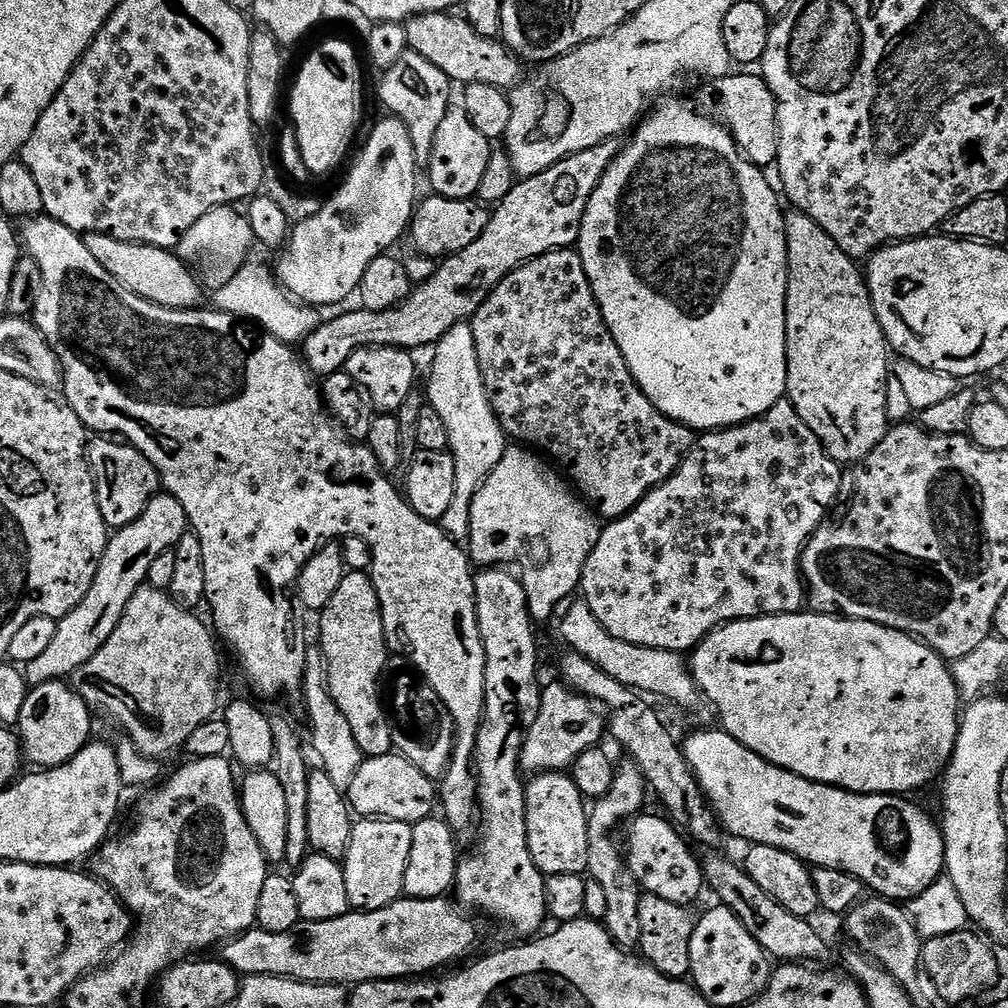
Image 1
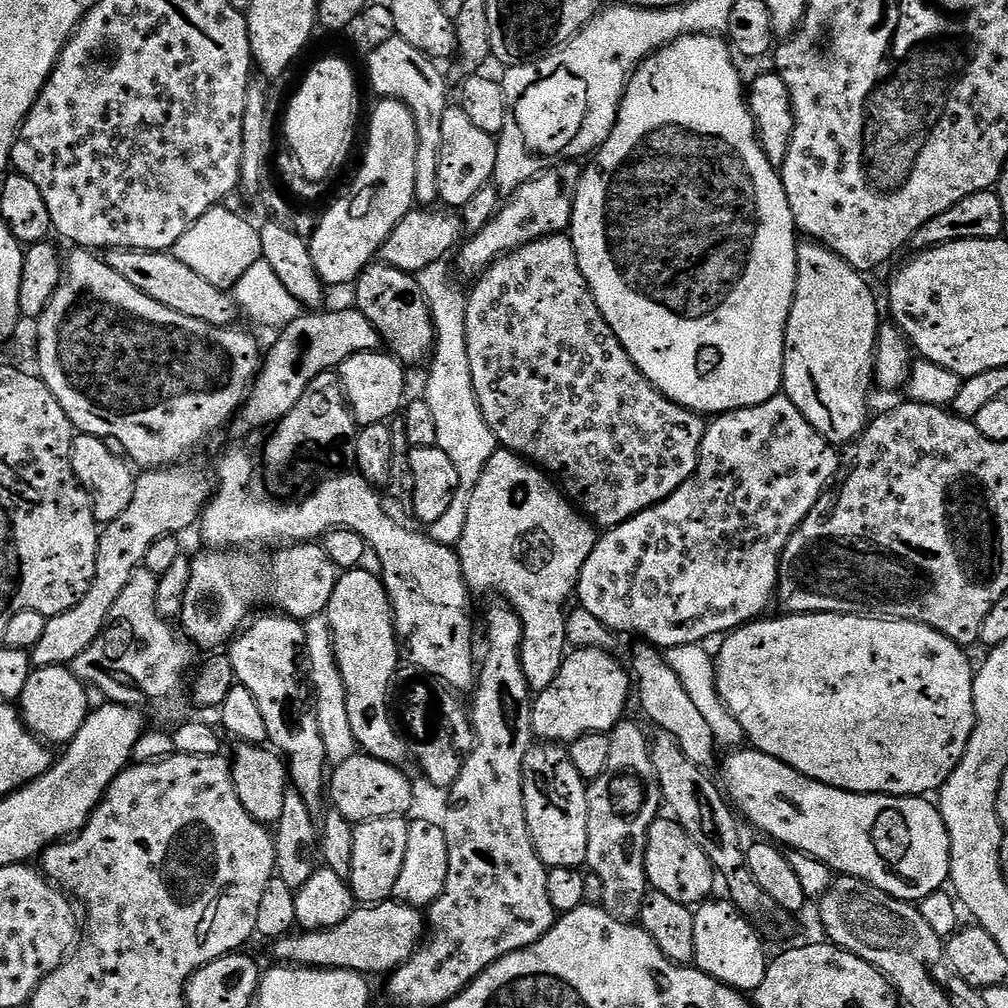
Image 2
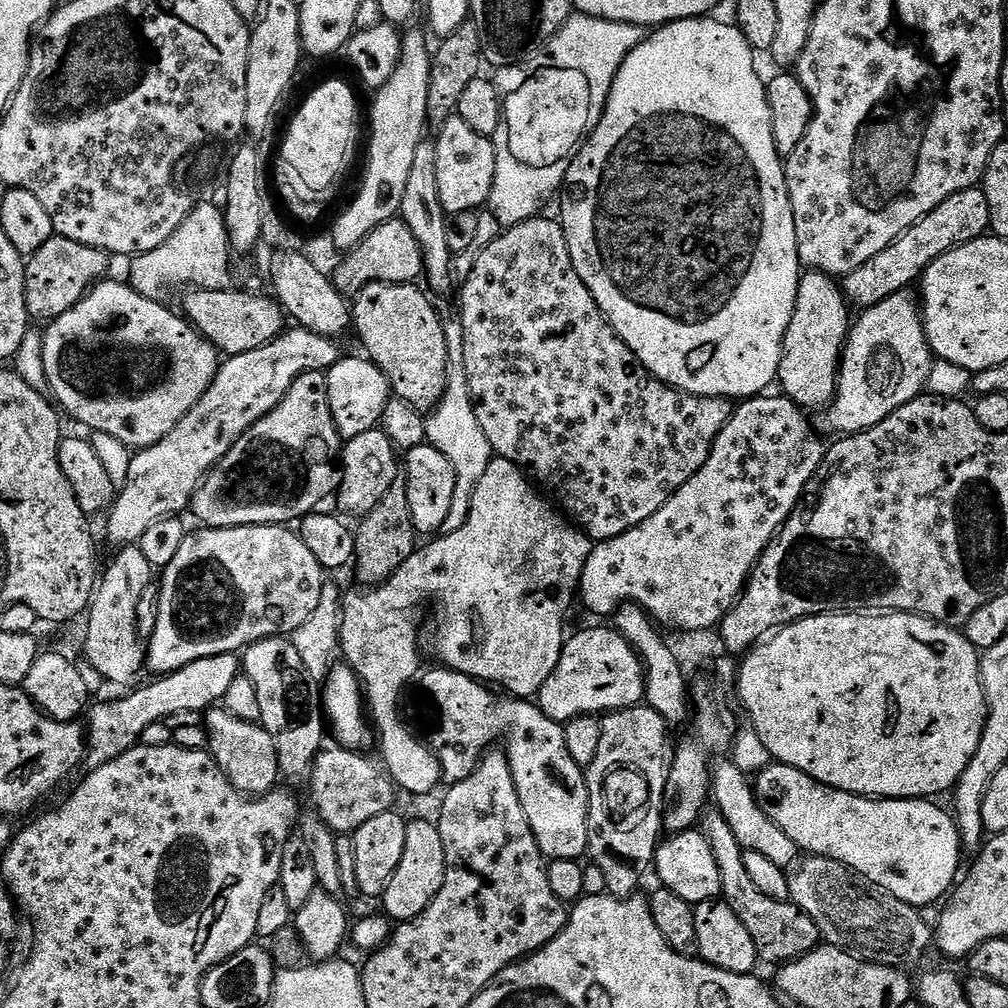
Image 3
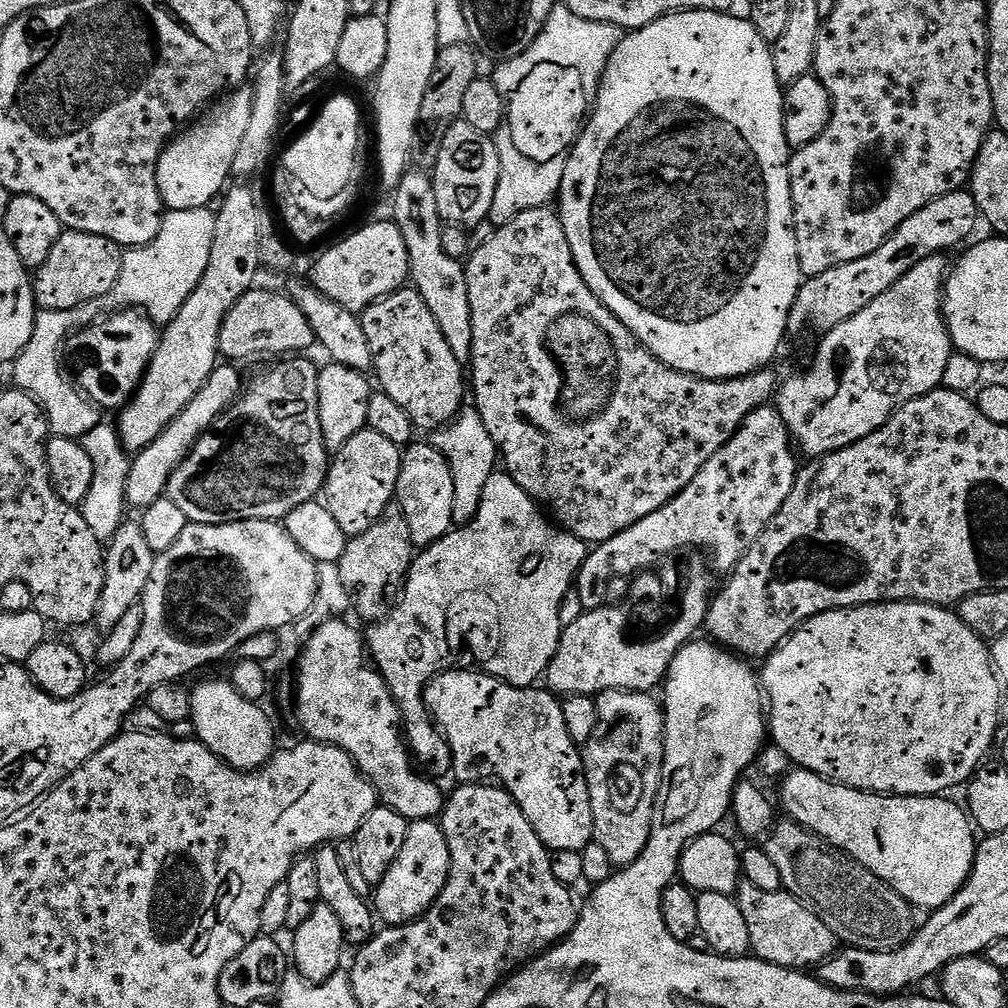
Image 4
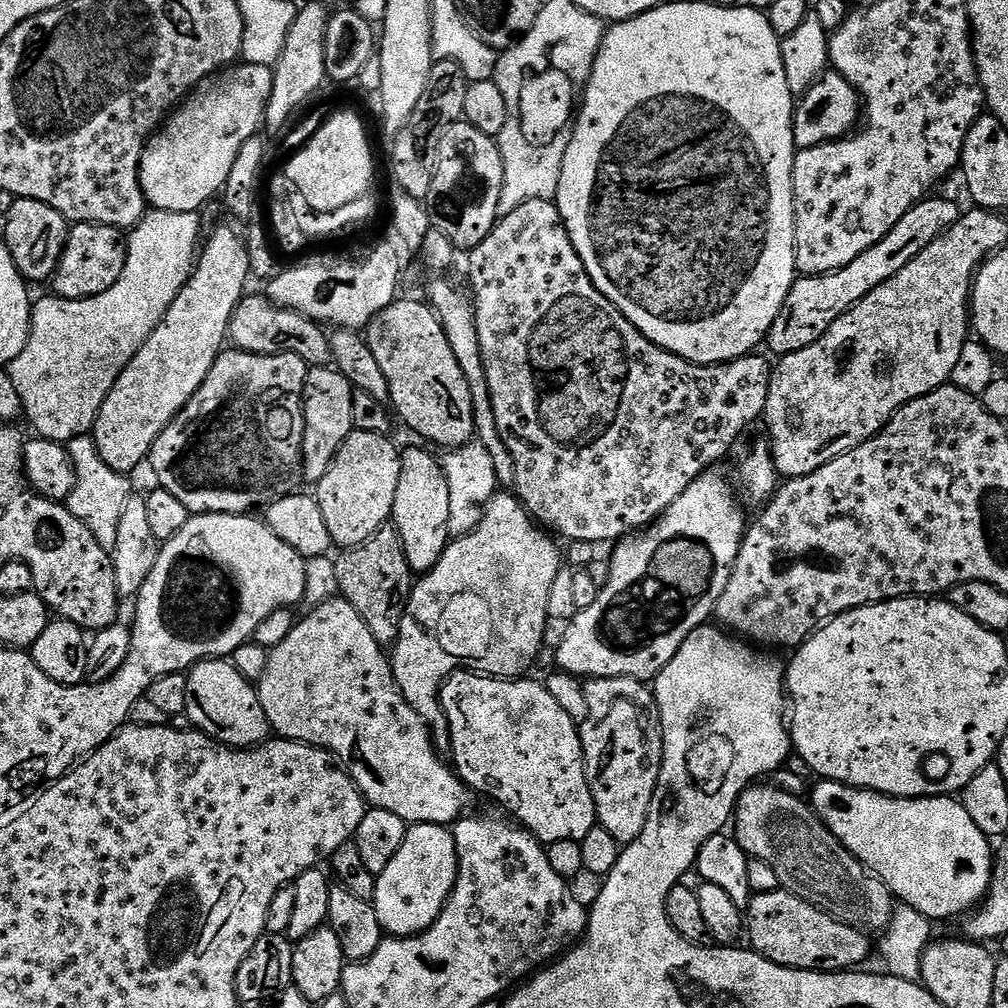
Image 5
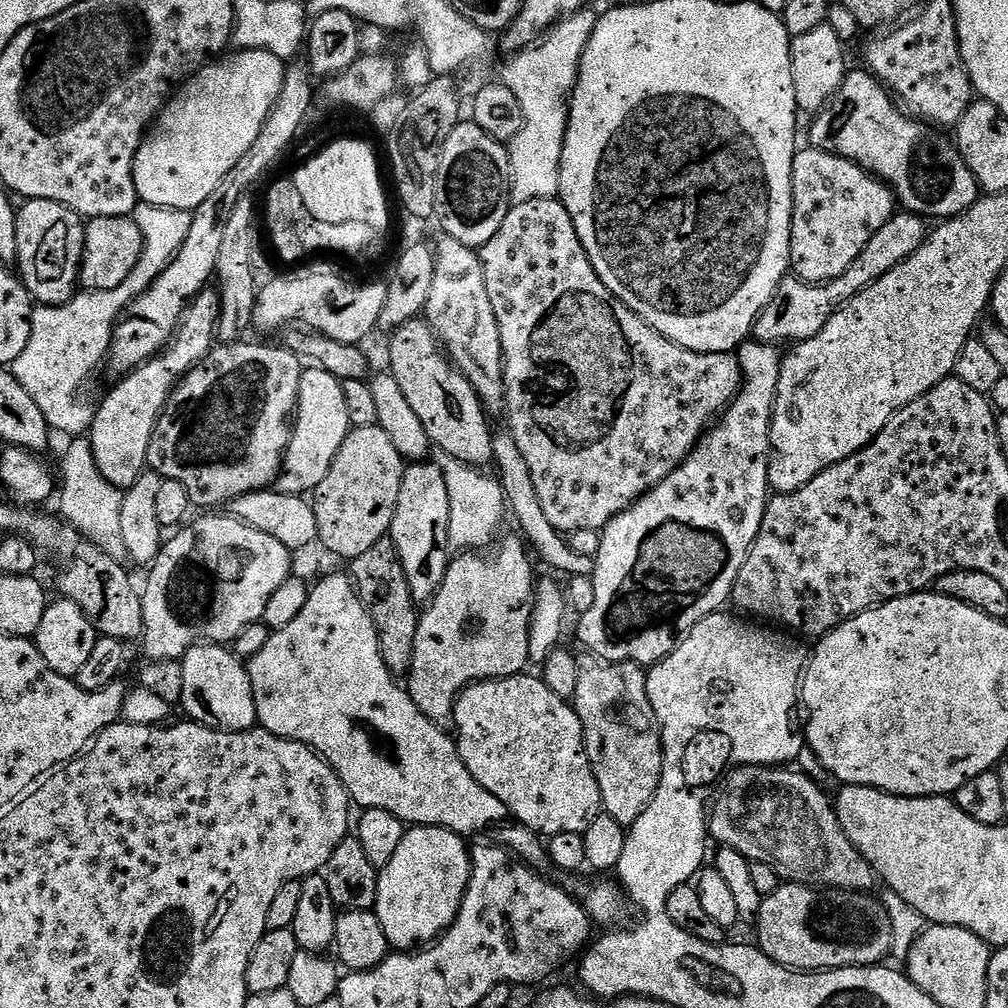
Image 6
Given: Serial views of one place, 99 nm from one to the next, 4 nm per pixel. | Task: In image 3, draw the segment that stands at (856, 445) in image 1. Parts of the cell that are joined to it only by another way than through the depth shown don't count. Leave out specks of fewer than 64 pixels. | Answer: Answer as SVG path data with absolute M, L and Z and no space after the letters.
M805 271L800 277L794 314L784 335L784 353L778 384L783 395L805 410L827 409L836 399L840 364L854 316L848 313L850 301L841 285L825 272Z

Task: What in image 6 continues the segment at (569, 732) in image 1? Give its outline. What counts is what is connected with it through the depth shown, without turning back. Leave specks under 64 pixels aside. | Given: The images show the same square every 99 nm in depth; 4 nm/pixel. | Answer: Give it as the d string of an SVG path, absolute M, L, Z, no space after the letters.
M745 342L738 349L740 357L740 390L733 397L731 404L720 413L718 419L705 431L697 441L683 462L673 470L660 484L655 484L649 492L644 493L635 504L618 514L599 533L600 549L594 552L596 569L592 572L592 605L588 612L579 617L580 625L576 632L580 635L582 643L588 647L587 651L601 661L610 664L638 664L651 666L659 660L665 660L681 639L688 635L688 631L702 618L706 618L712 612L719 612L729 603L732 587L738 578L738 570L746 562L752 543L756 540L758 530L762 526L764 511L770 499L768 487L768 455L770 452L770 437L772 434L772 407L776 404L776 390L780 377L782 352L777 345L762 344L759 342Z

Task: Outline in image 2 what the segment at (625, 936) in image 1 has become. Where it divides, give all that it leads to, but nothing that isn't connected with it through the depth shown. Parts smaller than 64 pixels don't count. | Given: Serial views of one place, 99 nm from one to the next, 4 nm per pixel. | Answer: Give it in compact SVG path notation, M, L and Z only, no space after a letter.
M625 718L610 733L610 759L606 771L588 784L588 862L587 867L602 878L602 907L612 917L629 922L639 919L642 902L649 889L646 874L646 846L650 826L661 815L662 797L658 774L654 770L649 733L644 733L631 718Z

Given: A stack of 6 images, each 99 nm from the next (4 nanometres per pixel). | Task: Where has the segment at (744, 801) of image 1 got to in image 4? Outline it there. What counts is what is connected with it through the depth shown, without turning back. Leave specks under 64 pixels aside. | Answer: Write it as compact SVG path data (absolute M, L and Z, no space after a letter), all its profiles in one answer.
M803 770L789 772L781 784L784 785L780 788L780 800L788 811L785 812L787 819L795 820L847 856L853 856L857 864L866 866L866 870L889 884L900 897L917 909L935 910L949 904L954 894L958 894L960 887L967 882L975 866L977 833L967 811L948 800L952 798L943 795L889 796L878 792L863 792Z

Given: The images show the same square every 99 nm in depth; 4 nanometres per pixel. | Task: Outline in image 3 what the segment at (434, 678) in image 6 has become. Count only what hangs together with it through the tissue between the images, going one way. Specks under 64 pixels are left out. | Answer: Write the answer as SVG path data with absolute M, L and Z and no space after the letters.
M493 458L474 490L472 512L462 530L429 539L432 541L425 548L424 545L417 547L411 558L389 580L360 590L364 592L352 592L349 596L347 593L343 597L340 618L342 654L362 683L366 708L378 737L378 748L380 744L380 752L384 755L383 767L401 793L428 796L444 780L444 771L431 747L425 741L423 744L408 729L400 713L400 695L404 687L408 683L409 687L422 671L416 635L420 632L420 607L431 596L440 596L444 603L444 624L448 627L444 636L445 658L460 660L464 652L472 648L472 664L462 668L466 675L493 685L505 684L508 687L505 689L517 698L536 698L542 686L546 686L546 678L554 674L554 666L558 666L558 658L566 643L564 619L568 616L572 599L577 599L580 579L594 544L575 523L565 519L547 502L523 468L509 460Z

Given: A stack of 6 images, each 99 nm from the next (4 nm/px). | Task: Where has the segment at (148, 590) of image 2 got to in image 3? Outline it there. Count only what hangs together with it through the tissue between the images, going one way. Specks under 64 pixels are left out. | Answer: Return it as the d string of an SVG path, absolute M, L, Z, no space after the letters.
M124 546L97 583L92 603L86 613L88 633L84 636L84 652L92 668L112 684L132 684L146 668L146 644L138 626L138 602L154 584L154 569L139 546Z

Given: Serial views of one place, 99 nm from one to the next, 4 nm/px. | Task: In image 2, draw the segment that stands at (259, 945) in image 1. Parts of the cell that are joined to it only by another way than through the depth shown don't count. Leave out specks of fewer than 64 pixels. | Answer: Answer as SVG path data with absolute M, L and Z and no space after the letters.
M385 902L353 908L350 918L346 918L346 922L338 922L338 926L300 930L282 936L275 941L274 948L280 959L277 961L288 966L391 974L415 954L425 936L426 916L421 909L399 902Z

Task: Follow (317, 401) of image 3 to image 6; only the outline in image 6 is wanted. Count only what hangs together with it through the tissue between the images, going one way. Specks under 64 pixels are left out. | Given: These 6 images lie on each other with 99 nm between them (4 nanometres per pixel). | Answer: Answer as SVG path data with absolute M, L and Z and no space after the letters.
M244 343L220 344L213 347L212 351L206 354L206 358L199 360L186 375L180 377L179 384L172 389L172 394L168 398L168 404L165 405L163 412L156 418L156 425L150 438L147 467L151 471L157 472L164 480L173 480L182 485L188 495L189 501L195 507L197 504L198 507L204 508L200 510L215 509L212 508L215 504L227 505L234 498L238 498L242 494L265 491L273 483L276 476L280 474L284 465L284 454L288 450L288 443L292 440L292 425L296 414L302 361L290 349L283 346L267 348L264 344Z

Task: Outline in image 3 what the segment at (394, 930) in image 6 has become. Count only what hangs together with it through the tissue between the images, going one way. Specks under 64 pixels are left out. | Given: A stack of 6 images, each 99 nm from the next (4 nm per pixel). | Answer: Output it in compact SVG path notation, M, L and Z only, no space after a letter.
M413 819L406 830L402 862L398 862L398 870L394 870L394 878L390 878L390 886L386 886L382 897L383 911L396 922L415 920L428 909L430 902L434 902L438 890L442 890L447 869L446 850L439 827L433 821L431 824L428 820Z

